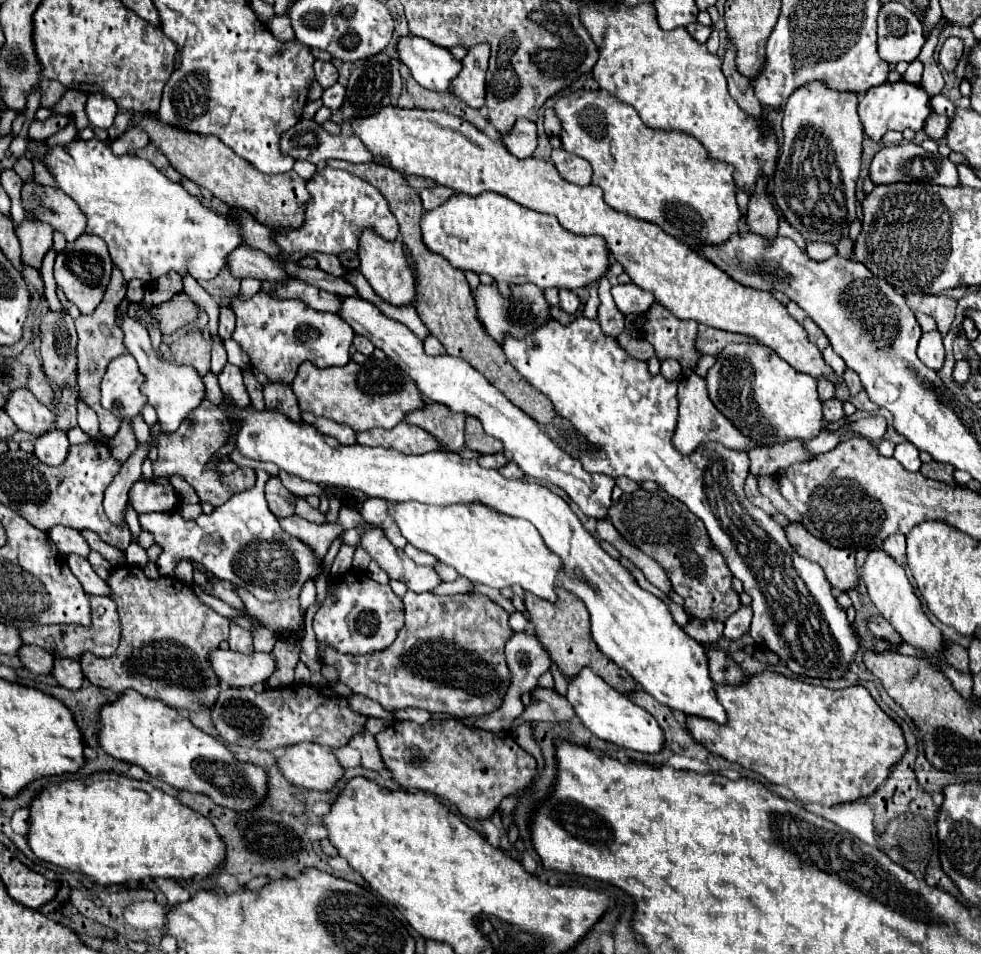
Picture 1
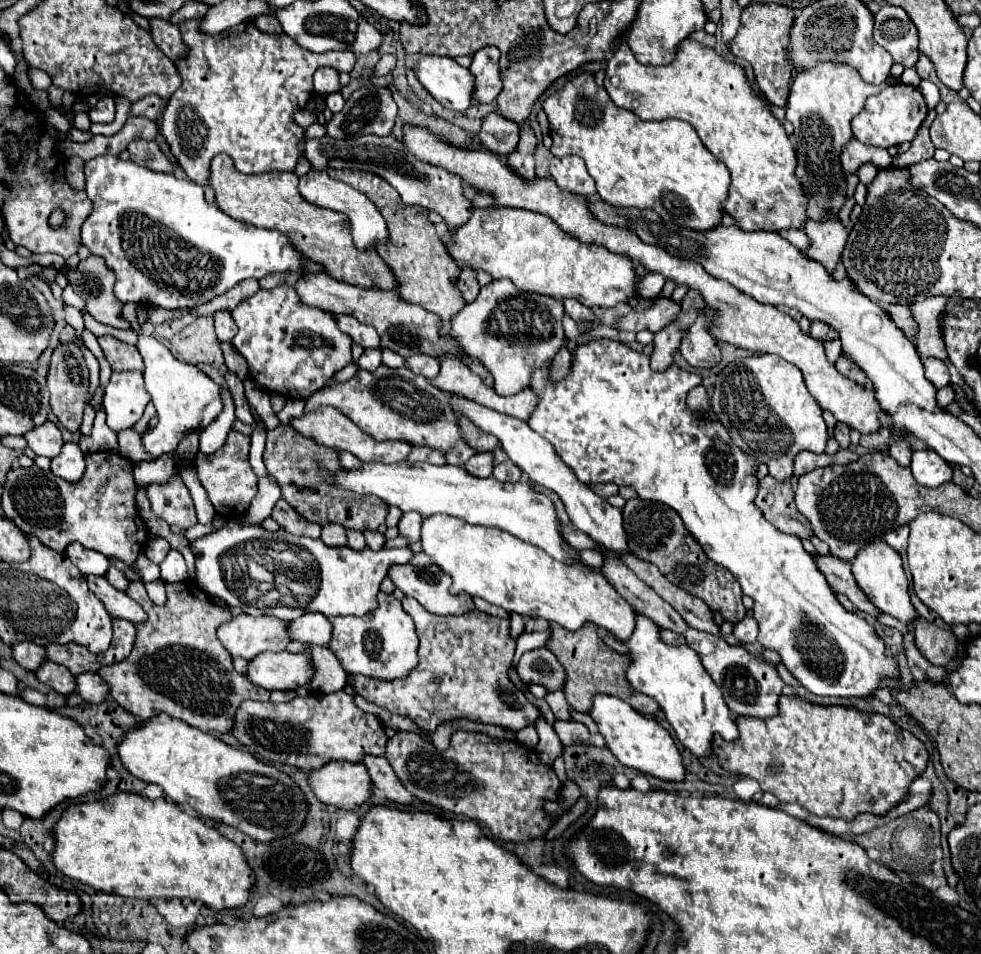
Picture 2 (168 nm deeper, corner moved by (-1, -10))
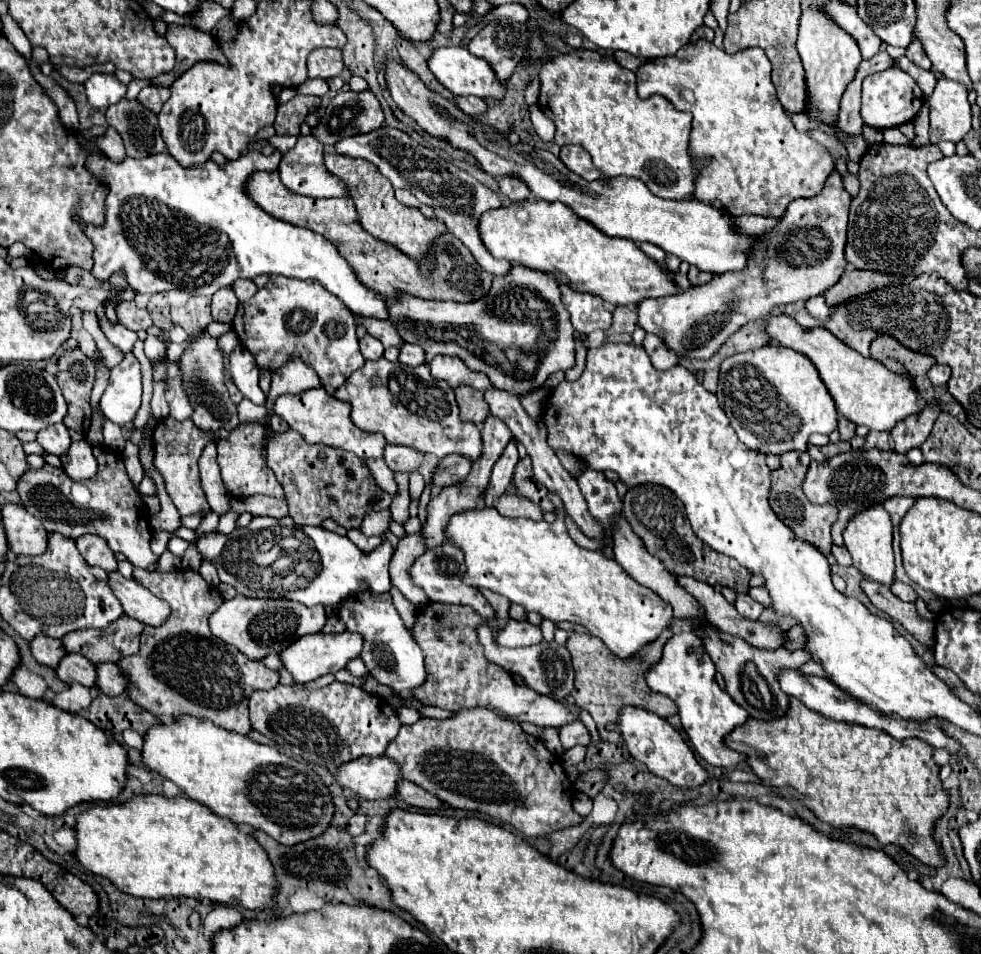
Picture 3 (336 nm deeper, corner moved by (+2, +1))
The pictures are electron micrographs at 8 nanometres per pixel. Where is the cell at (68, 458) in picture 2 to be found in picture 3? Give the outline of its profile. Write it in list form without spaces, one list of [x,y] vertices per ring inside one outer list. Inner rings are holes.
[[[86,440],[72,442],[68,454],[62,456],[60,460],[62,460],[62,470],[76,482],[94,478],[98,470],[98,462],[92,454],[92,446]]]

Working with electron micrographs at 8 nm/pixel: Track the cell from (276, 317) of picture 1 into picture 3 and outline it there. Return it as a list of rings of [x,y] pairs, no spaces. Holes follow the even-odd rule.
[[[270,276],[264,288],[260,288],[250,300],[238,306],[238,312],[232,320],[232,328],[238,334],[240,342],[254,354],[256,364],[260,368],[276,370],[288,358],[298,356],[312,370],[316,370],[322,386],[330,390],[328,394],[334,394],[350,378],[350,374],[362,368],[366,362],[358,348],[356,322],[354,322],[352,312],[340,300],[334,300],[334,296],[330,296],[330,292],[326,292],[326,288],[316,280],[286,280],[286,276]]]

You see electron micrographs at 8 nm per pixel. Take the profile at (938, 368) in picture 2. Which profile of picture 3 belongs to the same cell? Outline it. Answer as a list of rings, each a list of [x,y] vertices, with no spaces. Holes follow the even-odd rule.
[[[934,364],[934,366],[930,368],[930,372],[928,372],[928,378],[930,378],[930,382],[932,382],[934,386],[944,386],[944,384],[948,384],[948,380],[950,380],[950,368],[940,366],[940,364]]]

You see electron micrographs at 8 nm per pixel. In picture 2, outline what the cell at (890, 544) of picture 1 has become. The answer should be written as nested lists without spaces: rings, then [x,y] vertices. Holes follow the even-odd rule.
[[[899,527],[897,531],[889,531],[889,535],[885,535],[885,541],[897,553],[903,553],[907,549],[907,541],[909,541],[909,527]]]

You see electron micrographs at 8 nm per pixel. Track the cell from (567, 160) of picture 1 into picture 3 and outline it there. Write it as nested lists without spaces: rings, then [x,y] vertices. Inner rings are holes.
[[[564,146],[560,150],[560,160],[574,170],[578,176],[582,176],[584,180],[598,180],[602,174],[594,168],[592,158],[586,150],[582,150],[580,146]]]

